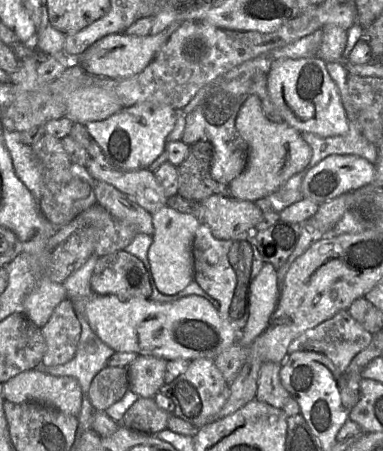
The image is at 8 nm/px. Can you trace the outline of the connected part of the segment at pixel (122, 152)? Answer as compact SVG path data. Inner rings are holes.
M138 103L123 108L105 120L88 122L85 127L115 168L134 171L149 168L165 151L167 136L174 129L176 121L177 110L170 106Z

